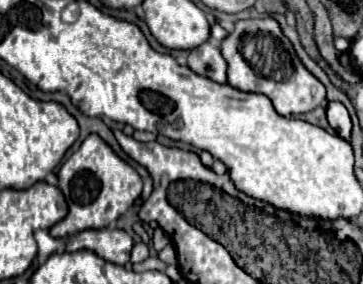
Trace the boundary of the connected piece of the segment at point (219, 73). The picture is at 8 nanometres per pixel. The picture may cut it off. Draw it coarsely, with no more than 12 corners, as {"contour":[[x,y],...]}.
{"contour":[[209,42],[189,52],[187,66],[219,84],[227,62]]}

